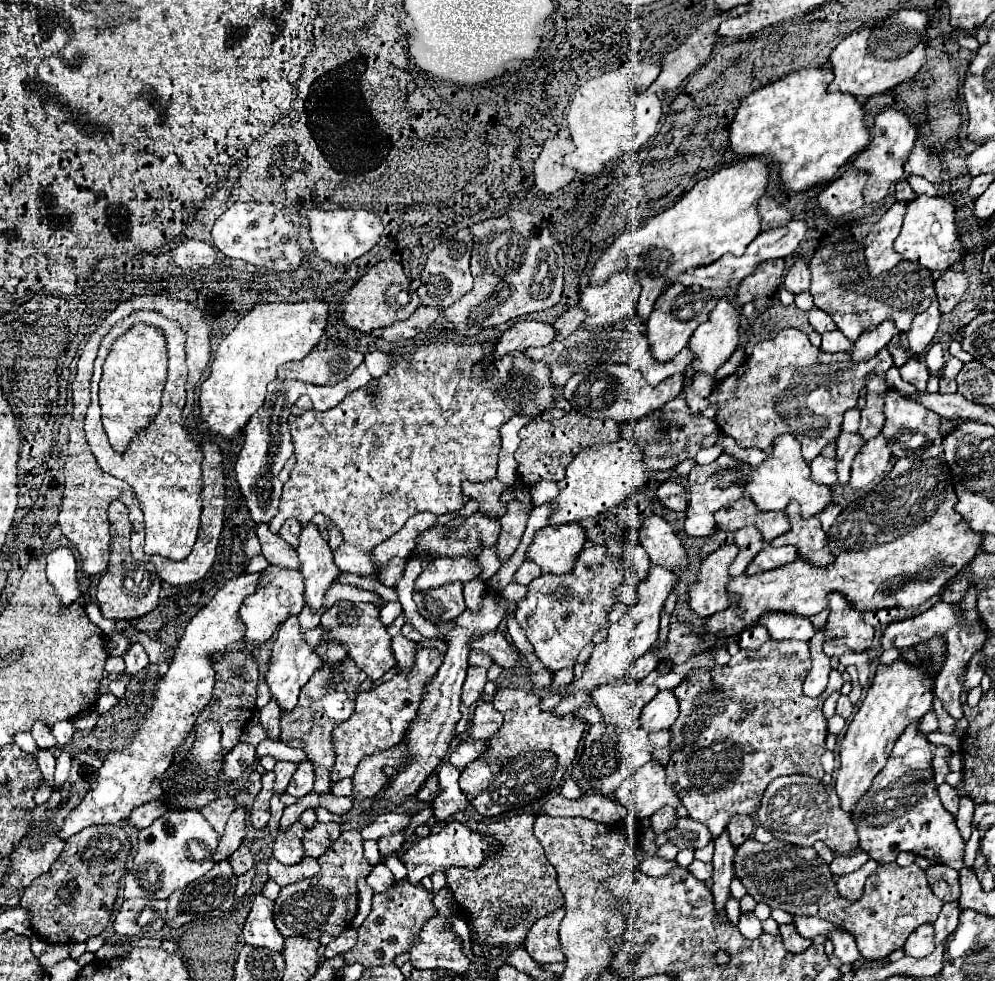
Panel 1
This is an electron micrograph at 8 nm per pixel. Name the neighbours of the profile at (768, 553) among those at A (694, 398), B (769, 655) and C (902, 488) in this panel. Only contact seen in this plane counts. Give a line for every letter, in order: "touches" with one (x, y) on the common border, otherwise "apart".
A: apart
B: apart
C: touches (772, 569)

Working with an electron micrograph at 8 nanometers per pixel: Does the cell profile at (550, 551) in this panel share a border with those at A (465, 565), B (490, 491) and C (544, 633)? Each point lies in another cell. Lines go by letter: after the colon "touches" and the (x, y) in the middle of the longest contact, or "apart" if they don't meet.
A: apart
B: apart
C: touches (571, 568)

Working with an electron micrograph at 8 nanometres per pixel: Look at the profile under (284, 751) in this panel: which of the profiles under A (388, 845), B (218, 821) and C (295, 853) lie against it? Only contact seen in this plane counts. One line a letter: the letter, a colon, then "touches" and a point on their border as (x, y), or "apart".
A: apart
B: apart
C: apart

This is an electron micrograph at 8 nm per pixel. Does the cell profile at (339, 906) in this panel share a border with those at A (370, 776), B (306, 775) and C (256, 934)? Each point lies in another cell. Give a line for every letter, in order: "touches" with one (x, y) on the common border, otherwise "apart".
A: apart
B: apart
C: touches (275, 924)

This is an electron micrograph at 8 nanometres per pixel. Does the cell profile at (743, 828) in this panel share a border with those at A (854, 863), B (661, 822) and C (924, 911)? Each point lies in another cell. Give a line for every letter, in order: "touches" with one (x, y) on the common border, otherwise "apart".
A: apart
B: apart
C: touches (743, 842)

